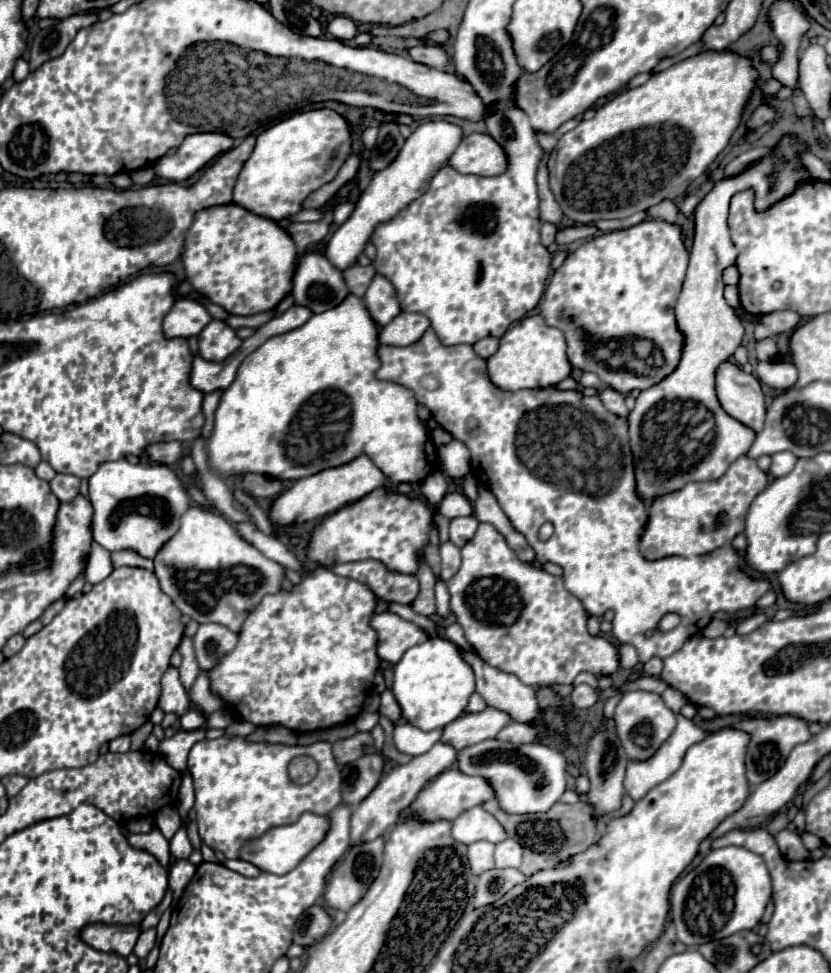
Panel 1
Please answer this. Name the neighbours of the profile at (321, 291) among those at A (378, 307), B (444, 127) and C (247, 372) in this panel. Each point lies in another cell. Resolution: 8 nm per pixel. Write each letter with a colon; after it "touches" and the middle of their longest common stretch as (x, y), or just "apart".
A: apart
B: touches (331, 262)
C: touches (333, 306)

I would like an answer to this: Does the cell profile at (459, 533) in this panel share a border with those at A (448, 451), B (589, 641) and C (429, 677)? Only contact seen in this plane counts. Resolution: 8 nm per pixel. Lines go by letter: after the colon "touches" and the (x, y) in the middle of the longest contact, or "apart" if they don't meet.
A: apart
B: touches (472, 536)
C: apart

